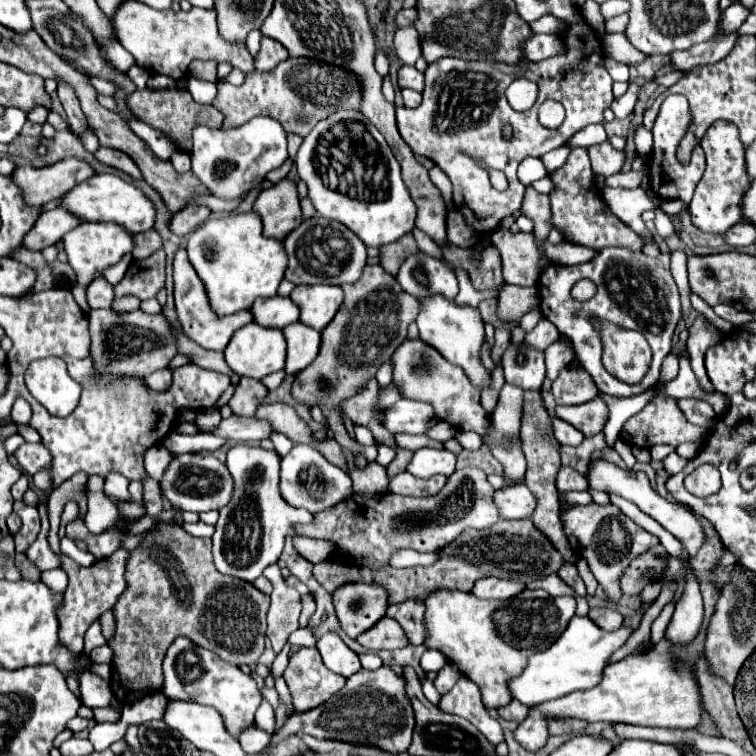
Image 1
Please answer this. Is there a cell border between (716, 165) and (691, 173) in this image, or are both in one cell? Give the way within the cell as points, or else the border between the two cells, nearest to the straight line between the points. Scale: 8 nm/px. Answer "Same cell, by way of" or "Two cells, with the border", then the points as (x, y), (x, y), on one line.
Two cells, with the border (688, 204), (691, 202), (697, 188), (697, 183), (701, 180), (706, 169), (706, 155), (700, 146)

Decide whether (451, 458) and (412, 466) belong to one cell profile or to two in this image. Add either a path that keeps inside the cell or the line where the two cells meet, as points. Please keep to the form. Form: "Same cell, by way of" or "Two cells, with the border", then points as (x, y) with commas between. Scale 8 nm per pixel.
Same cell, by way of (431, 467)

